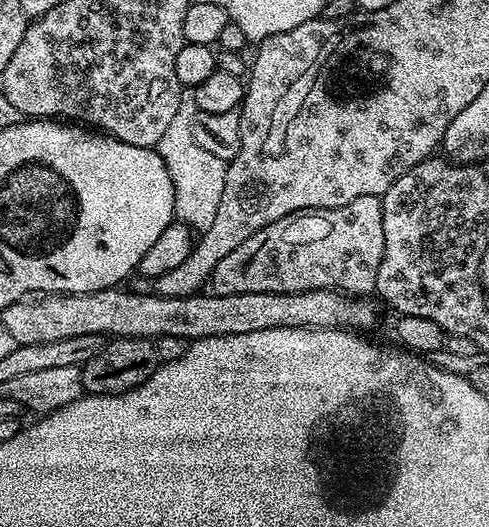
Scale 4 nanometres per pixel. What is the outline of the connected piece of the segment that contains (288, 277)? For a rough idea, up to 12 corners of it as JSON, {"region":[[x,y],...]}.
{"region":[[381,197],[297,212],[226,254],[226,294],[372,294]]}

